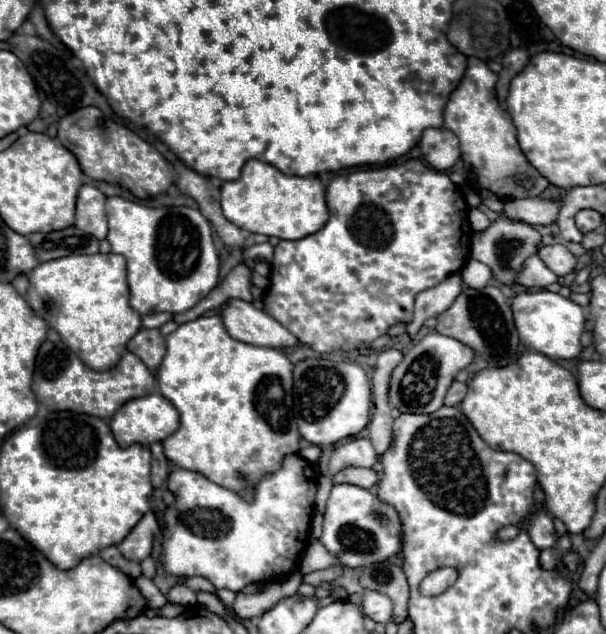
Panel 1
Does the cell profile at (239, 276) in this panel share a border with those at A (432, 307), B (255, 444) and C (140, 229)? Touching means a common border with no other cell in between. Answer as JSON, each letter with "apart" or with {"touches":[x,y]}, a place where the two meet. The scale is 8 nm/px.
{"A":"apart","B":{"touches":[196,317]},"C":{"touches":[198,301]}}

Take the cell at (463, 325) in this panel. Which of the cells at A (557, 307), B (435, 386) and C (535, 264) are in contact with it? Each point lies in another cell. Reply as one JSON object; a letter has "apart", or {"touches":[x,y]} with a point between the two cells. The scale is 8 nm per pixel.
{"A":{"touches":[514,323]},"B":{"touches":[457,341]},"C":"apart"}

